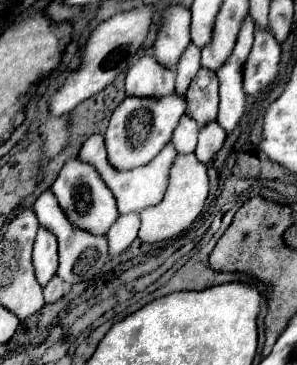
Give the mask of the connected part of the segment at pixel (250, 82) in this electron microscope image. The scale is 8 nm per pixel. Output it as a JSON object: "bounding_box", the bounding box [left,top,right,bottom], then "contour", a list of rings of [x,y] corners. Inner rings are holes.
{"bounding_box":[244,29,280,95],"contour":[[[256,29],[256,41],[244,67],[244,91],[248,95],[264,91],[272,85],[280,71],[280,45],[270,31]]]}

